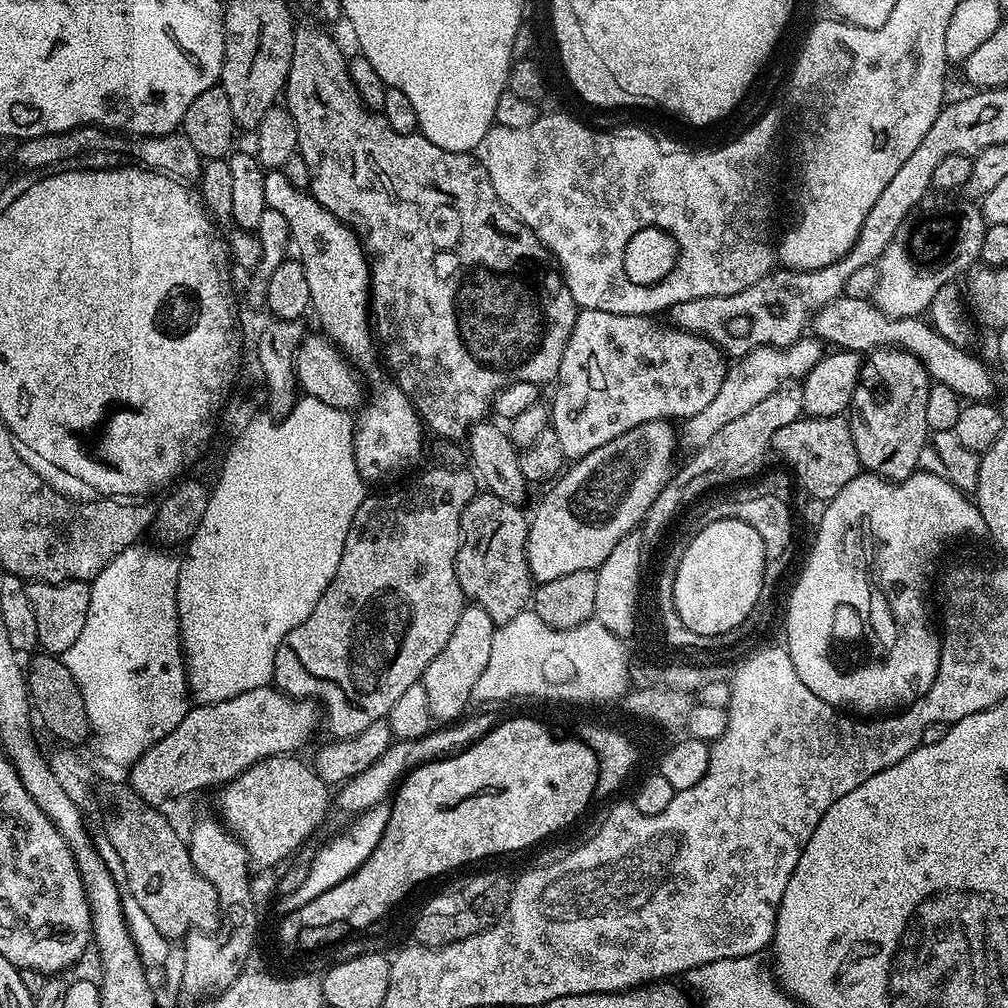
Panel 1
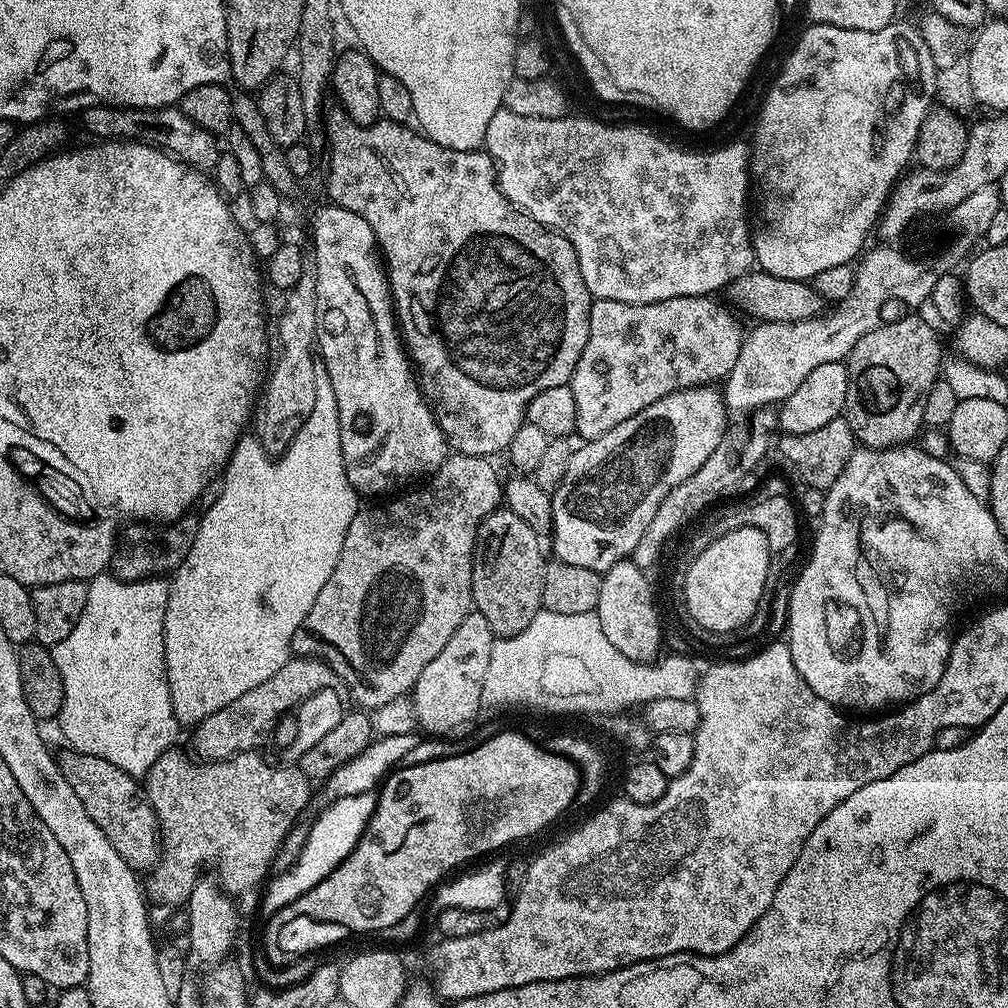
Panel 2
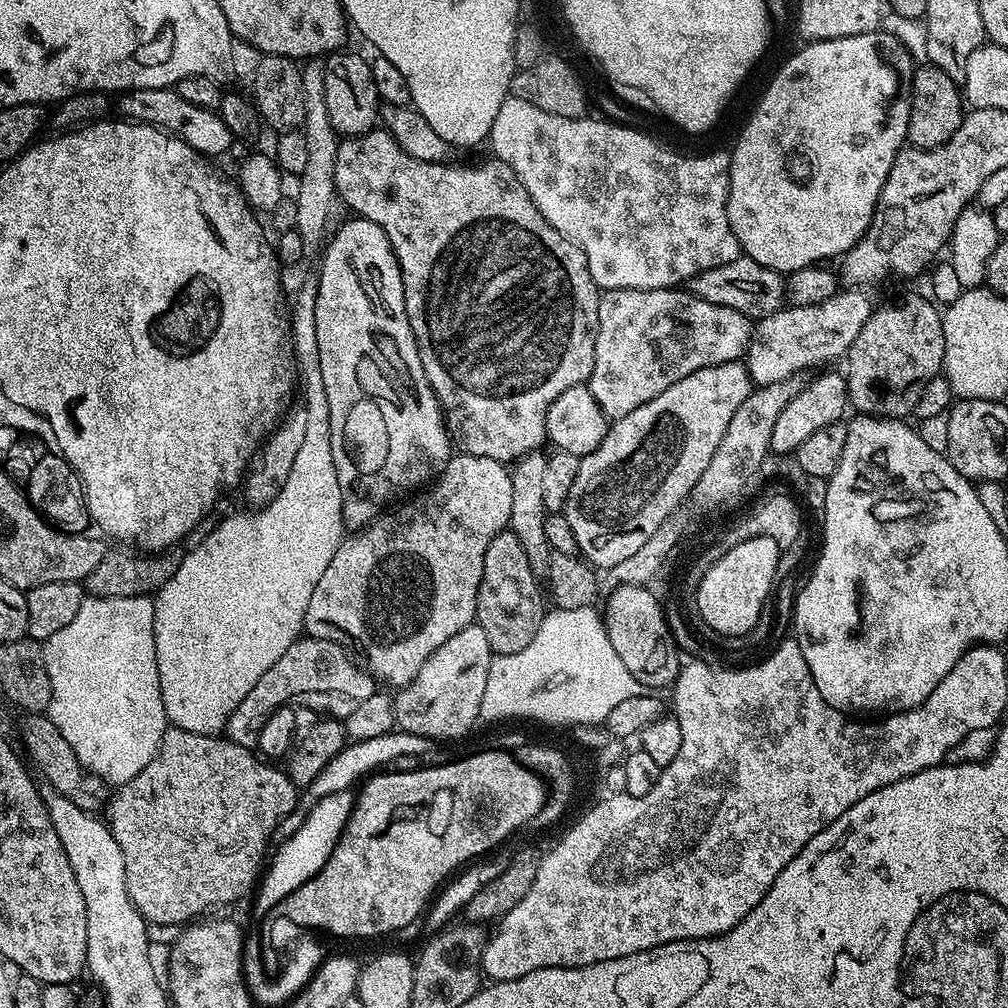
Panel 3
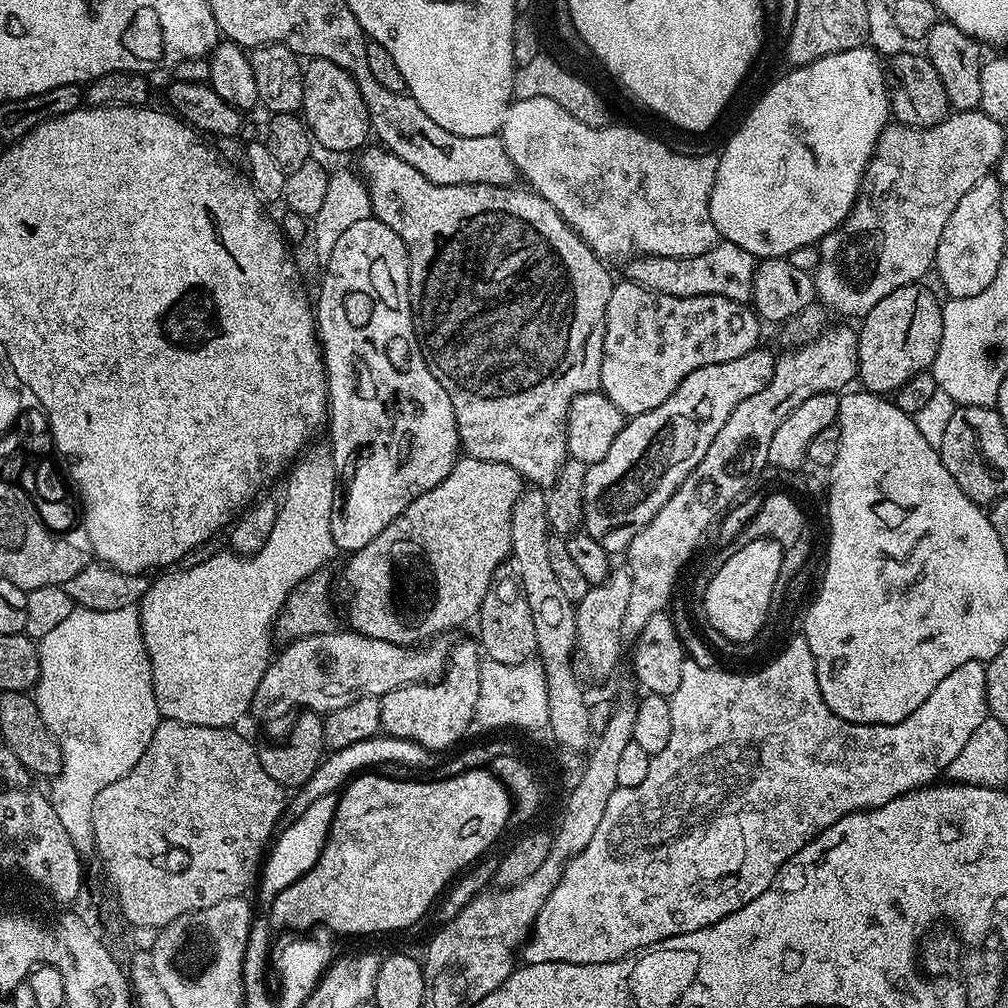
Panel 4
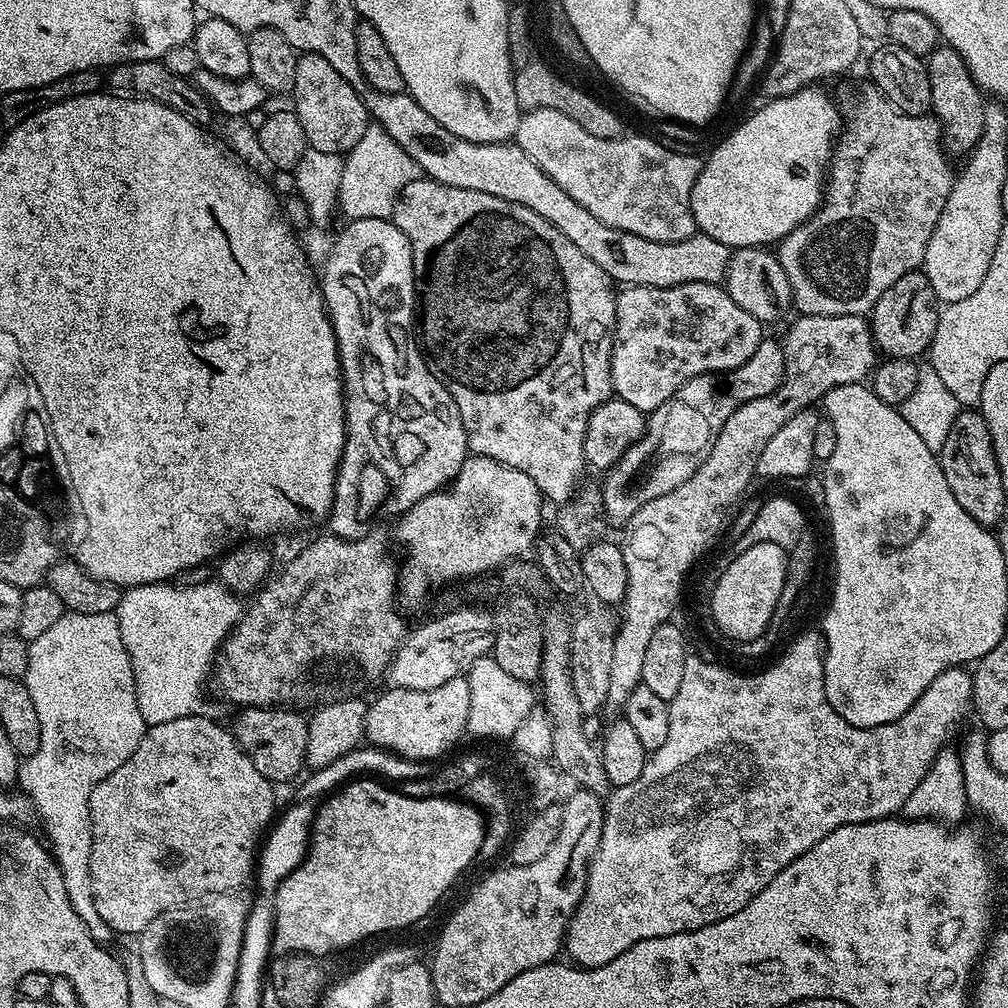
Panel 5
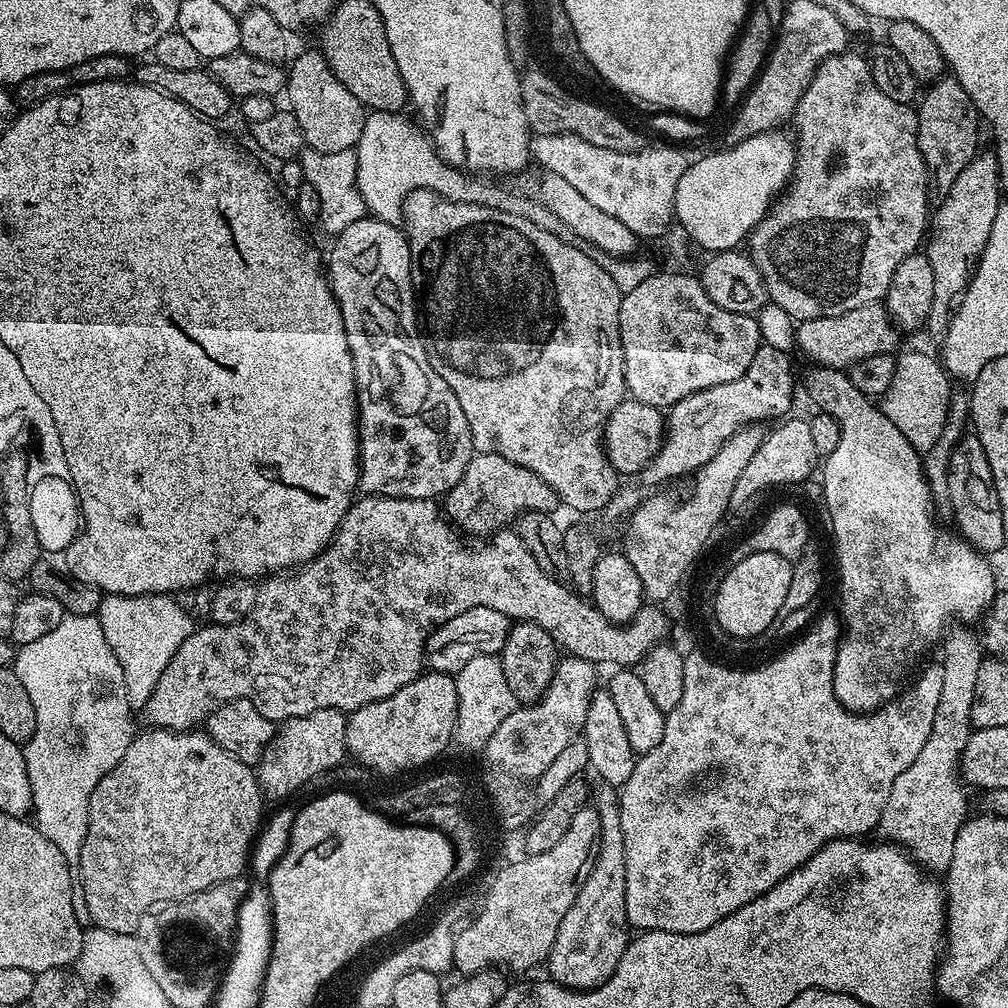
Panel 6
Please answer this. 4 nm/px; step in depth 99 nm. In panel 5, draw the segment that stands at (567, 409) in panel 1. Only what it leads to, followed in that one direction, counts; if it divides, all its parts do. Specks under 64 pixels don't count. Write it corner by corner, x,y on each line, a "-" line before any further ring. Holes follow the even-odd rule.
686,282
682,286
670,286
669,288
659,288
658,286
621,287
616,293
616,332
612,336
612,391
615,399
630,402
630,406
634,406
638,411
650,414
655,408
662,406
662,402
666,402
666,398
670,398
686,382
711,372
729,372
742,366
742,362
751,358
754,350
758,350
758,346
765,340
764,328
765,325
761,320
754,318
754,314
742,310
742,306
738,306
738,302
734,302
734,298
730,298
728,291
720,284

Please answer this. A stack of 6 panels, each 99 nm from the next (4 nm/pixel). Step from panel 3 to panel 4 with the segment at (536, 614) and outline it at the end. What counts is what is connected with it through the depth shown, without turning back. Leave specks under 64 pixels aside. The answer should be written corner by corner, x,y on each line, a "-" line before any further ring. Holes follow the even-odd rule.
510,576
501,578
493,581
477,612
476,622
480,624
478,642
487,659
506,665
520,665
533,659
538,650
534,618
519,583

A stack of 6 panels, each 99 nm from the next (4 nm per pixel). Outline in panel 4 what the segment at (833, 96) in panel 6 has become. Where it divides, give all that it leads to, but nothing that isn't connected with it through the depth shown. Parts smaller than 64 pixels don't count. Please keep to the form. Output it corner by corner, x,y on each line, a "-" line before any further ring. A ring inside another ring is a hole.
979,110
971,112
953,111
941,124
935,124
929,128
907,128
899,122
889,123
878,138
876,151
872,154
872,161
869,162
868,168
864,171
864,181
860,184
860,194
856,197
855,206
852,207
841,227
820,239
818,251
820,251
821,258
824,259
824,264
818,265
812,272
812,281
816,284
817,301
825,309
832,312
834,310
841,312
844,316
863,318
871,308
878,306
878,302
882,302
882,298
886,298
886,294
894,294
894,290
898,290
902,286
923,281
925,279
923,276
927,272
931,273
933,271
936,255
938,254
938,241
942,239
942,230
946,227
950,214
954,214
954,206
958,206
962,194
966,194
966,190
971,190
983,176
989,175
1000,160
1002,146
1006,142
1004,128
1005,125
1001,121
990,118
985,112

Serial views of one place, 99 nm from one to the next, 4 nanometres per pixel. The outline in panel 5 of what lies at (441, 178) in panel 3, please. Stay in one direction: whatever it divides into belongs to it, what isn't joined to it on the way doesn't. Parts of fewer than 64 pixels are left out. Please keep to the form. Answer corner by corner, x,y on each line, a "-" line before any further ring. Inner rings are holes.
419,178
410,182
401,190
396,204
393,206
391,221
398,226
398,230
402,230
402,234
406,234
406,238
410,242
412,261
414,262
416,298
418,301
418,336
422,341
424,358
428,361
428,369
434,374
434,378
438,378
438,382
442,382
442,386
446,386
446,390
450,390
450,398
454,398
454,406
458,406
458,414
462,414
462,426
466,430
469,453
474,456
489,456
506,466
514,466
514,470
522,470
522,474
534,478
534,486
538,486
538,490
543,494
545,501
552,503
553,500
553,505
556,506
565,504
577,491
578,485
581,483
580,475
586,472
584,443
586,442
586,426
588,425
590,414
599,404
606,402
613,395
612,336
616,332
617,293
614,282
608,277
606,270
602,270
602,266
598,266
598,262
590,262
590,258
586,258
586,254
582,254
582,250
578,250
578,246
574,246
574,242
570,242
570,238
566,238
566,234
562,234
553,224
546,222
546,218
534,214
534,210
530,210
526,206
518,206
518,202
506,202
506,198
494,198
494,194
486,194
478,190
462,190
458,186
439,184
437,180

